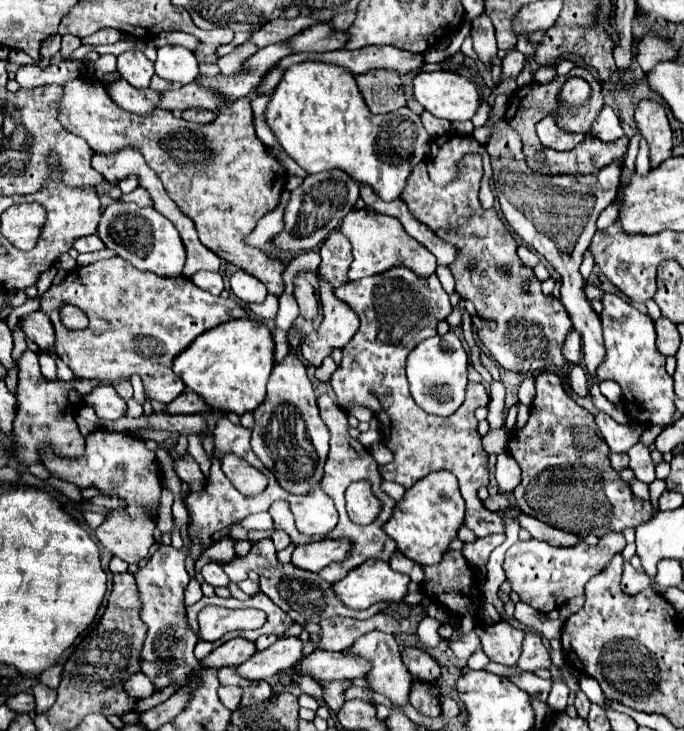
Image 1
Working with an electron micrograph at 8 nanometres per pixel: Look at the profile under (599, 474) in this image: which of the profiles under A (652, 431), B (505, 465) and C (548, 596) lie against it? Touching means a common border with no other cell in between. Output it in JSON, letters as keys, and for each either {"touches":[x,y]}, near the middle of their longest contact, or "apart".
{"A":"apart","B":{"touches":[517,465]},"C":{"touches":[610,531]}}

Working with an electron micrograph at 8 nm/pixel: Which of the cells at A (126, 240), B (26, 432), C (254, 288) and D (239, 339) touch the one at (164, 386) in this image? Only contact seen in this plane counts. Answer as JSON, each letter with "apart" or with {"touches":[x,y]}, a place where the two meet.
{"A":{"touches":[145,270]},"B":{"touches":[87,378]},"C":{"touches":[237,300]},"D":{"touches":[187,347]}}

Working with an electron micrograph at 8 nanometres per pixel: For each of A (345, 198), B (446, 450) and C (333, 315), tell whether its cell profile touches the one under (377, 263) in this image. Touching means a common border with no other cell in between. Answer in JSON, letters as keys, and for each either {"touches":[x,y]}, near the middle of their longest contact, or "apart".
{"A":{"touches":[344,217]},"B":{"touches":[394,267]},"C":"apart"}

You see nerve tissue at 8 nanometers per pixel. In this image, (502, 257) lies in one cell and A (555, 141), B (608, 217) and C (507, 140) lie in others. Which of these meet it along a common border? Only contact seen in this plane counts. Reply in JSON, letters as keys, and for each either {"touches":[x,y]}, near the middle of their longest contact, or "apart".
{"A":"apart","B":"apart","C":{"touches":[566,312]}}

